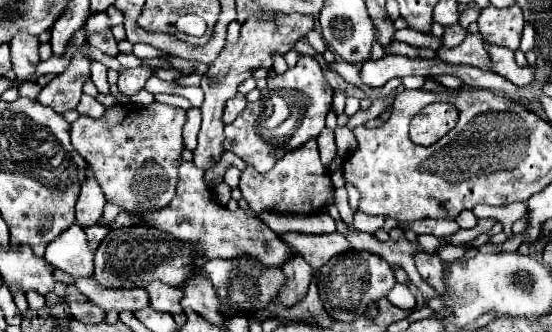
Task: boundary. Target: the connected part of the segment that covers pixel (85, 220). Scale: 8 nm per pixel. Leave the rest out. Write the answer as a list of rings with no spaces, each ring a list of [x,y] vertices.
[[[87,169],[87,183],[83,185],[81,195],[77,199],[77,225],[83,229],[97,225],[103,215],[103,207],[105,207],[105,195],[99,183],[95,183],[93,171]]]

